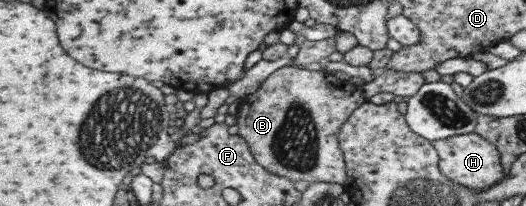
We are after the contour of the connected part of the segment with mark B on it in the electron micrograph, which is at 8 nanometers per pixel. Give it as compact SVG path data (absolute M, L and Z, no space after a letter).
M293 66L276 69L260 85L259 89L240 99L236 111L238 134L248 144L254 160L270 173L295 181L334 182L343 184L347 179L346 163L337 135L340 126L349 115L364 101L362 87L352 85L348 80L340 80L336 76L322 70L310 70Z

